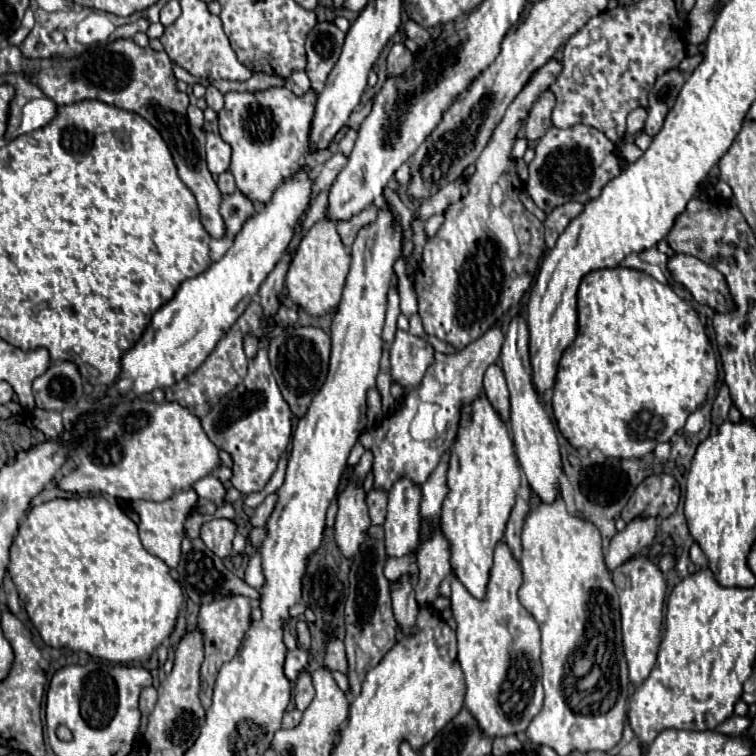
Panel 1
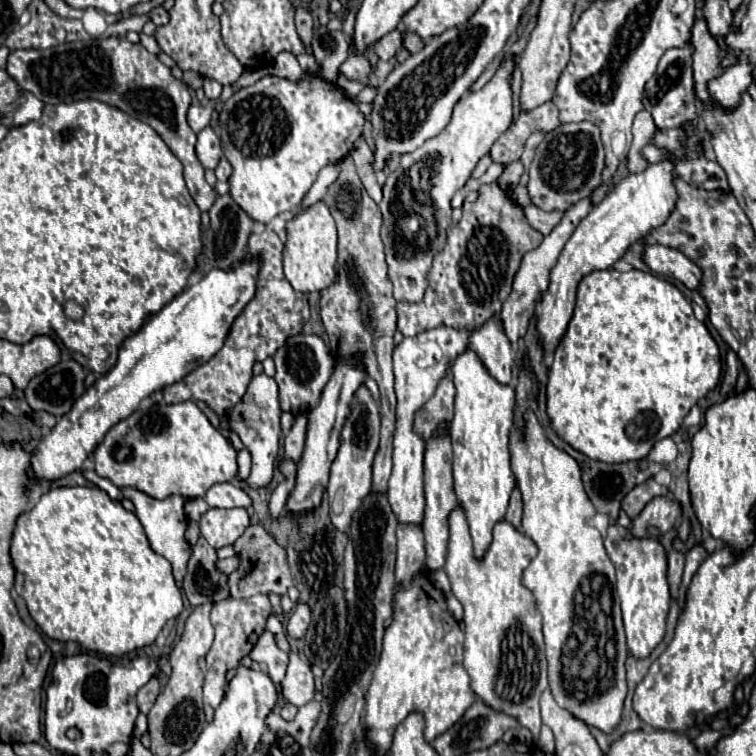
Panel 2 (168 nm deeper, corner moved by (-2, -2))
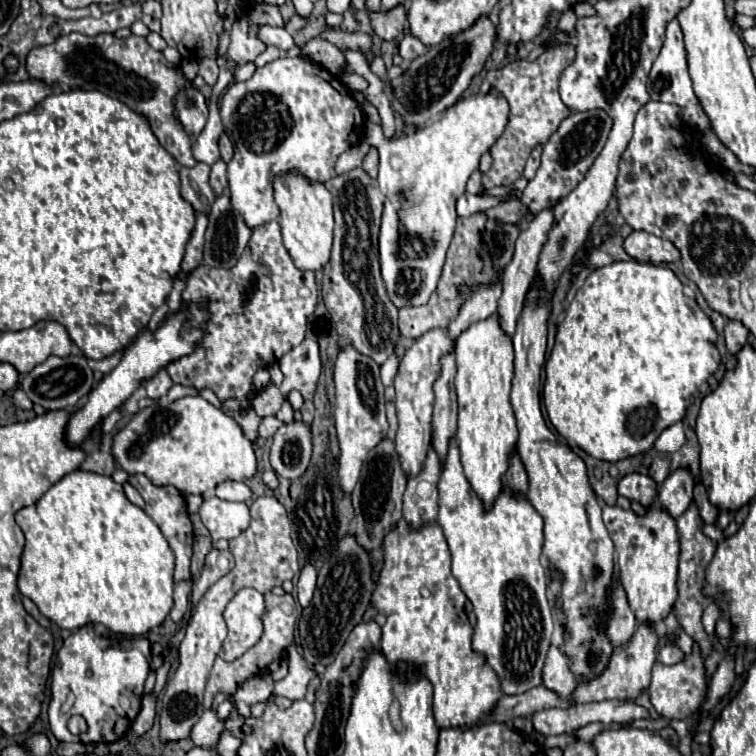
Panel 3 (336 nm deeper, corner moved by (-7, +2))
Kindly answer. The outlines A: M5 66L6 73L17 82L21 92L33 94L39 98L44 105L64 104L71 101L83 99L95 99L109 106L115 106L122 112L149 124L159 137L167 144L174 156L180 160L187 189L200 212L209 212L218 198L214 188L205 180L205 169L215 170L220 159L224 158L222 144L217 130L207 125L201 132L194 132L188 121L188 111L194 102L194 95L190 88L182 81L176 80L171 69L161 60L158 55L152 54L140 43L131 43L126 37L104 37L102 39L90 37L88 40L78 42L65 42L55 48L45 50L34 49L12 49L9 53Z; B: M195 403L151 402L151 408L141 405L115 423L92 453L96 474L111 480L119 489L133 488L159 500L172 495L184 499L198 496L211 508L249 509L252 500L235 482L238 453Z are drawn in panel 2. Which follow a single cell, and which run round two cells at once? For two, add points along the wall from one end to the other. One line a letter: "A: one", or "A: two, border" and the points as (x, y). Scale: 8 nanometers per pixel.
A: two, border (196, 133), (195, 152), (204, 169)
B: two, border (234, 481), (214, 483), (201, 496)

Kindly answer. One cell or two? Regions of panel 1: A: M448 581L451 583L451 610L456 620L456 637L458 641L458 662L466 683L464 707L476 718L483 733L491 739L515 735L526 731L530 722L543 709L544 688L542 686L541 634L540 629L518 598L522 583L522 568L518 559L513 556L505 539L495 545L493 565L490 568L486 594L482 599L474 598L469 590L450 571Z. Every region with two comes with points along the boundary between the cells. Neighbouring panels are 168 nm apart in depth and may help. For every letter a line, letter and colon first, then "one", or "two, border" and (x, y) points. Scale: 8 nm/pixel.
A: one

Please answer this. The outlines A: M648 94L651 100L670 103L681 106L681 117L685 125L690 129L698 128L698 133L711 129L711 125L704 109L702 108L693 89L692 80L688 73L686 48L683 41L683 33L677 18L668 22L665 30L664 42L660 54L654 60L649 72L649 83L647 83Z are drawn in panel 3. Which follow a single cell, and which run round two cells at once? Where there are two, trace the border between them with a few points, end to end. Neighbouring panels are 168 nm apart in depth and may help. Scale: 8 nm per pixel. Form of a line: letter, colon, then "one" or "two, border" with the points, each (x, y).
A: one

